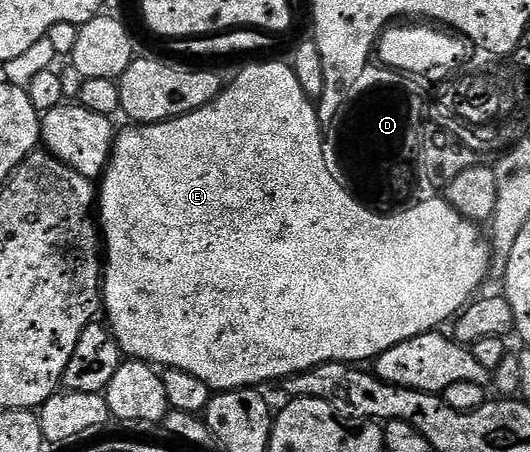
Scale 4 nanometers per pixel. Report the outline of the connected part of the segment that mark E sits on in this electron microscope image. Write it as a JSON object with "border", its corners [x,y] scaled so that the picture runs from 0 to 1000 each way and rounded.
{"border":[[[523,128],[523,131],[521,131],[521,133],[517,133],[517,135],[509,135],[509,137],[508,137],[508,146],[504,146],[504,150],[477,150],[477,153],[475,153],[475,164],[466,164],[466,166],[464,166],[464,170],[462,170],[462,173],[460,173],[460,181],[453,181],[453,184],[451,184],[451,188],[449,188],[449,190],[447,190],[447,195],[445,195],[445,199],[443,199],[443,201],[438,201],[438,204],[436,204],[436,206],[432,206],[432,208],[430,208],[430,217],[423,217],[423,219],[419,219],[419,221],[417,221],[417,226],[413,226],[413,228],[411,228],[411,226],[404,226],[404,228],[402,228],[402,230],[394,230],[394,232],[392,232],[392,235],[385,235],[385,237],[383,237],[383,239],[381,239],[381,246],[377,246],[377,248],[374,248],[374,250],[372,250],[372,252],[368,252],[368,254],[362,254],[362,257],[355,257],[355,254],[349,254],[349,257],[345,257],[345,259],[343,259],[343,257],[342,257],[342,259],[340,259],[340,261],[332,261],[332,263],[330,263],[330,265],[311,265],[311,268],[309,268],[309,270],[302,270],[302,272],[300,272],[300,274],[270,274],[270,277],[266,277],[266,279],[238,279],[238,281],[245,281],[245,283],[238,283],[238,285],[234,285],[234,288],[232,288],[232,292],[230,292],[230,285],[228,285],[228,290],[225,290],[225,292],[223,292],[223,294],[221,294],[221,301],[219,301],[219,308],[217,308],[217,314],[215,314],[215,338],[211,338],[211,343],[208,343],[208,361],[206,361],[206,363],[202,363],[202,365],[200,365],[200,383],[196,383],[196,385],[194,385],[194,387],[192,387],[192,396],[191,396],[191,400],[189,400],[189,431],[187,431],[187,434],[185,434],[185,436],[183,436],[183,442],[181,442],[181,460],[183,460],[183,467],[185,467],[185,469],[187,469],[187,471],[189,471],[189,513],[191,513],[191,520],[192,520],[192,522],[194,522],[194,524],[196,524],[196,699],[198,699],[198,690],[200,690],[200,699],[202,699],[202,704],[200,704],[200,701],[198,701],[198,706],[200,706],[200,708],[202,708],[202,710],[204,710],[204,723],[206,723],[206,728],[208,728],[208,732],[209,732],[209,735],[213,735],[213,739],[215,739],[215,748],[217,748],[217,752],[221,752],[221,757],[223,757],[223,763],[225,763],[225,765],[226,765],[226,768],[230,768],[230,774],[232,774],[232,781],[236,781],[236,785],[238,785],[238,788],[240,788],[240,790],[243,790],[243,794],[249,794],[249,796],[274,796],[274,799],[275,799],[275,803],[279,803],[279,805],[289,805],[289,808],[292,808],[292,810],[304,810],[304,812],[306,812],[306,814],[308,814],[308,816],[317,816],[317,814],[330,814],[330,816],[332,816],[332,819],[347,819],[347,821],[349,821],[349,823],[353,823],[353,825],[355,825],[355,827],[370,827],[370,836],[377,836],[377,845],[385,845],[385,847],[387,847],[387,850],[389,850],[389,852],[391,852],[391,854],[394,854],[394,858],[398,858],[398,863],[409,863],[409,865],[415,865],[415,867],[428,867],[428,865],[430,865],[430,863],[438,863],[438,861],[440,861],[440,858],[487,858],[487,856],[489,856],[489,854],[496,854],[496,852],[494,852],[494,850],[509,850],[509,847],[513,847],[513,845],[515,845],[515,841],[525,841],[525,845],[536,845],[536,843],[540,843],[540,838],[543,838],[543,834],[547,834],[547,832],[557,832],[557,830],[558,830],[558,827],[566,827],[566,825],[568,825],[568,823],[577,823],[577,821],[579,821],[579,819],[583,819],[583,814],[594,814],[594,812],[596,812],[596,810],[604,810],[604,808],[606,808],[606,805],[617,805],[617,803],[619,803],[619,801],[642,801],[642,803],[643,803],[643,805],[651,805],[651,808],[655,808],[655,810],[660,810],[660,808],[666,808],[666,805],[668,805],[668,803],[670,803],[670,801],[683,801],[683,799],[675,799],[675,796],[692,796],[692,801],[698,801],[698,799],[704,799],[704,796],[706,796],[706,794],[708,794],[708,792],[709,792],[709,790],[713,790],[713,785],[715,785],[715,783],[719,783],[719,781],[721,781],[721,779],[728,779],[728,777],[732,777],[732,772],[736,772],[736,770],[738,770],[738,768],[740,768],[740,765],[747,765],[747,763],[749,763],[749,761],[753,761],[753,759],[755,759],[755,757],[762,757],[762,754],[764,754],[764,752],[768,752],[768,750],[770,750],[770,748],[785,748],[785,746],[787,746],[787,743],[791,743],[791,741],[792,741],[792,739],[800,739],[800,737],[802,737],[802,735],[815,735],[815,732],[821,732],[821,730],[826,730],[826,728],[832,728],[832,726],[834,726],[834,723],[836,723],[836,719],[834,719],[834,715],[838,715],[838,712],[840,712],[840,708],[843,708],[843,712],[849,712],[849,710],[855,710],[855,708],[857,708],[857,706],[858,706],[858,701],[862,701],[862,697],[864,697],[864,692],[866,692],[866,690],[870,690],[870,688],[872,688],[872,684],[874,684],[874,681],[877,681],[877,679],[879,679],[879,675],[881,675],[881,673],[885,673],[885,670],[887,670],[887,666],[889,666],[889,664],[892,664],[892,662],[896,662],[896,655],[898,655],[898,648],[900,648],[900,646],[902,646],[902,644],[904,644],[904,639],[902,639],[902,642],[900,642],[900,637],[902,637],[902,635],[906,635],[906,633],[908,633],[908,628],[909,628],[909,626],[913,626],[913,624],[915,624],[915,619],[917,619],[917,615],[919,615],[919,617],[921,617],[921,613],[923,613],[923,611],[925,611],[925,608],[926,608],[926,542],[925,542],[925,540],[923,540],[923,538],[921,538],[921,531],[919,531],[919,524],[917,524],[917,522],[915,522],[915,520],[913,520],[913,524],[909,524],[909,513],[908,513],[908,509],[906,509],[906,507],[902,507],[902,504],[900,504],[900,500],[898,500],[898,498],[894,498],[894,496],[892,496],[892,491],[891,491],[891,489],[887,489],[887,487],[885,487],[885,482],[883,482],[883,480],[879,480],[879,478],[870,478],[870,473],[868,473],[868,471],[864,471],[864,469],[862,469],[862,465],[860,465],[860,462],[857,462],[857,460],[855,460],[855,456],[853,456],[853,454],[849,454],[849,451],[847,451],[847,447],[845,447],[845,445],[842,445],[842,442],[838,442],[838,438],[825,438],[825,440],[821,440],[821,442],[815,442],[815,445],[808,445],[808,447],[792,447],[792,451],[791,451],[791,454],[789,454],[789,456],[783,456],[783,458],[779,458],[779,460],[777,460],[777,462],[774,462],[774,465],[762,465],[762,469],[760,469],[760,471],[740,471],[740,473],[736,473],[736,476],[721,476],[721,471],[719,471],[719,469],[711,469],[711,467],[708,467],[708,462],[706,462],[706,460],[704,460],[704,458],[698,458],[698,456],[692,456],[692,460],[689,460],[689,456],[687,456],[687,454],[683,454],[683,451],[681,451],[681,447],[679,447],[679,445],[675,445],[675,442],[681,442],[681,440],[677,440],[677,436],[675,436],[675,434],[674,434],[674,431],[670,431],[670,427],[668,427],[668,425],[666,425],[666,423],[662,423],[662,418],[660,418],[660,416],[658,416],[658,414],[655,414],[655,409],[653,409],[653,407],[651,407],[651,412],[649,412],[649,409],[645,409],[645,407],[643,407],[643,403],[642,403],[642,400],[638,400],[638,398],[636,398],[636,394],[634,394],[634,392],[630,392],[630,389],[628,389],[628,385],[626,385],[626,383],[623,383],[623,372],[621,372],[621,367],[619,367],[619,365],[615,365],[615,336],[613,336],[613,332],[611,332],[611,330],[608,330],[608,314],[609,314],[609,316],[611,316],[611,294],[609,294],[609,288],[608,288],[608,283],[606,283],[606,281],[604,281],[604,277],[602,277],[602,270],[600,270],[600,241],[598,241],[598,237],[594,237],[594,232],[592,232],[592,230],[591,230],[591,228],[589,228],[589,221],[587,221],[587,215],[581,215],[581,212],[577,212],[577,210],[575,210],[575,208],[574,208],[574,199],[572,199],[572,197],[570,197],[570,192],[568,192],[568,190],[566,190],[566,181],[564,181],[564,179],[562,179],[562,175],[560,175],[560,173],[558,173],[558,164],[557,164],[557,162],[555,162],[555,155],[553,155],[553,148],[549,148],[549,144],[547,144],[547,142],[545,142],[545,139],[540,139],[540,142],[532,142],[532,137],[534,137],[534,135],[532,135],[532,133],[530,133],[530,131],[525,131],[525,128]]]}

